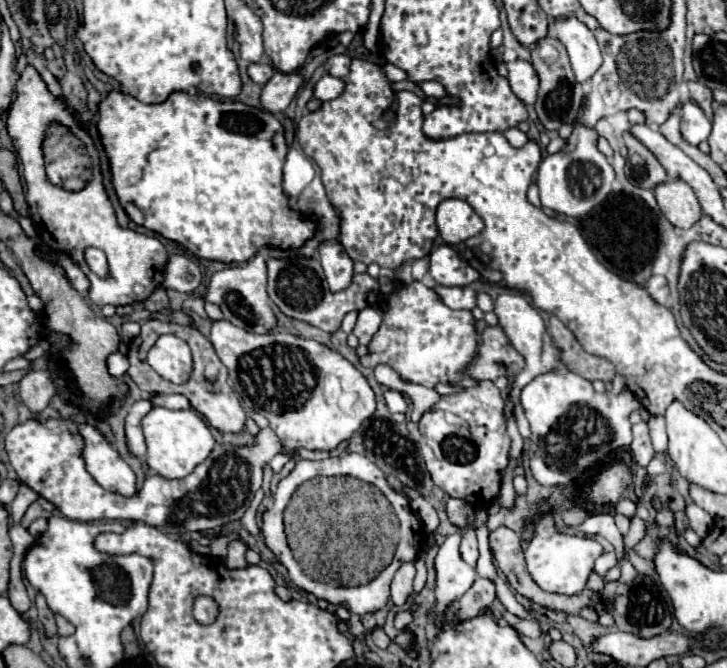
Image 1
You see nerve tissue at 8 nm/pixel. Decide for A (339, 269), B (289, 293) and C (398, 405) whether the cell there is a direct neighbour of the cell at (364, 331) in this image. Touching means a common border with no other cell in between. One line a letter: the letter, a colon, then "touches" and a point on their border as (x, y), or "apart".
A: apart
B: touches (369, 305)
C: apart

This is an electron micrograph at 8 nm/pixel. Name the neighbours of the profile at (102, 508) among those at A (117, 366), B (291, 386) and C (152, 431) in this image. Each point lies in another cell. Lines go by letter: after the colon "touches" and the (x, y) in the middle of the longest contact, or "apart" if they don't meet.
A: apart
B: touches (277, 436)
C: touches (189, 472)

